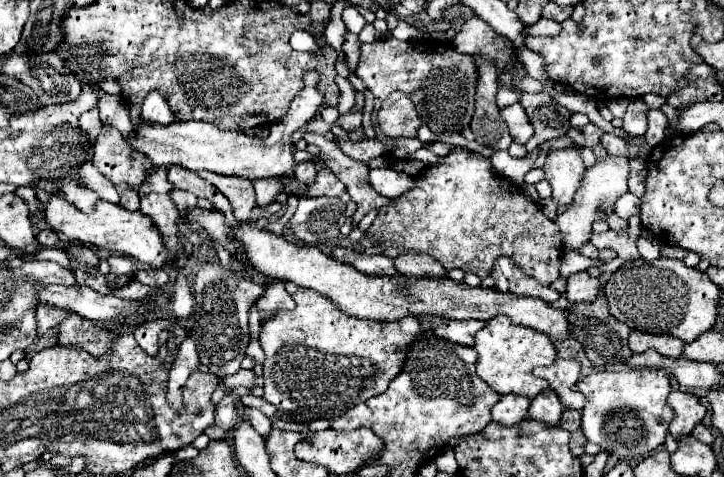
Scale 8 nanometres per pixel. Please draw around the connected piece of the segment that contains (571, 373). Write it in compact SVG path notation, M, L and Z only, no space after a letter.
M555 358L555 362L551 366L535 368L533 374L541 376L543 380L547 380L549 386L559 394L561 402L567 408L573 408L573 410L581 410L583 408L585 396L575 396L577 392L573 390L573 386L579 382L579 376L581 376L581 366L575 360Z

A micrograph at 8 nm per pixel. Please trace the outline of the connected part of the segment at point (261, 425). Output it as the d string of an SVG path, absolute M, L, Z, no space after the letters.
M241 406L239 414L251 422L251 426L261 434L261 436L269 436L271 432L271 420L257 408L249 408L249 406Z

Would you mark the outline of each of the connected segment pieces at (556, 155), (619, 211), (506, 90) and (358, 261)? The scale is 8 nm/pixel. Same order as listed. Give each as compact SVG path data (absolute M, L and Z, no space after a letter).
M575 146L549 152L543 172L553 188L553 200L557 204L571 204L585 172L581 152Z
M627 192L621 198L617 198L617 202L615 202L615 214L619 218L625 218L627 220L629 216L633 216L633 214L639 212L639 204L641 204L641 200L635 194Z
M501 84L499 90L497 90L497 106L499 106L499 108L505 108L505 106L515 104L515 102L519 102L519 94L517 94L511 86Z
M337 246L335 248L335 258L341 260L341 262L347 262L347 264L353 264L357 270L365 272L365 274L385 274L385 276L395 276L399 274L391 262L389 256L383 256L383 254L363 254L363 252L355 252L355 250L349 250L349 248L341 248Z

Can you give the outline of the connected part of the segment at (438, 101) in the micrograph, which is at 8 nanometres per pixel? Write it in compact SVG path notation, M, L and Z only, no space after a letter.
M397 38L375 40L361 44L359 64L355 76L363 80L367 90L375 96L375 110L395 90L405 92L417 106L423 122L435 134L463 130L473 118L473 94L477 72L473 58L459 54L445 42L401 42Z

